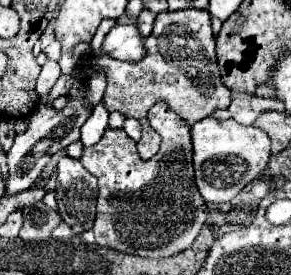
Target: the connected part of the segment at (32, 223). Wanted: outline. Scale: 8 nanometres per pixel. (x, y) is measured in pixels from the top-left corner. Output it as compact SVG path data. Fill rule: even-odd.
M34 203L30 207L22 209L24 215L24 227L20 231L20 237L24 241L44 241L52 235L52 231L60 225L62 217L58 211L50 209L46 203Z

